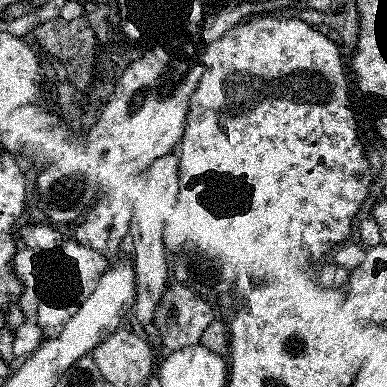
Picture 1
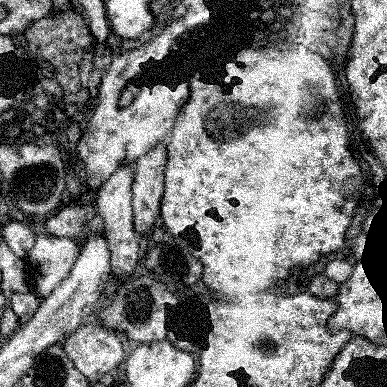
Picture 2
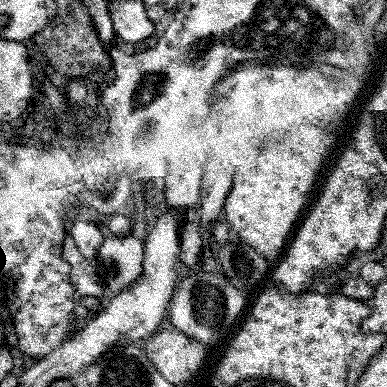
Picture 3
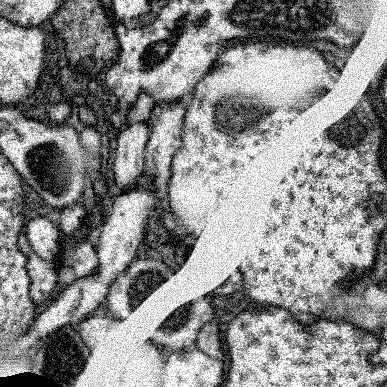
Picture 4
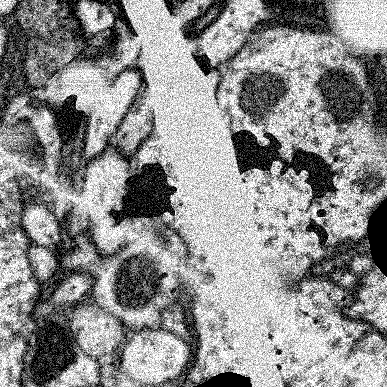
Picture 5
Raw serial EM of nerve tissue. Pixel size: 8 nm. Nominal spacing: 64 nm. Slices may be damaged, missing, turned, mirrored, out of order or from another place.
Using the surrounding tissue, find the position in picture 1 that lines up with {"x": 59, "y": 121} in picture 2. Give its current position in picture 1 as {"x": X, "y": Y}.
{"x": 72, "y": 121}

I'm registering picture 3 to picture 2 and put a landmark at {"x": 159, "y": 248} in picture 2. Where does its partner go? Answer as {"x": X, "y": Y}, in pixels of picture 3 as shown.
{"x": 223, "y": 245}

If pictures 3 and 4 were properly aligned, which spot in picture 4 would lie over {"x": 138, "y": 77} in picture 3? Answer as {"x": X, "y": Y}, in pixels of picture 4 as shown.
{"x": 139, "y": 52}

